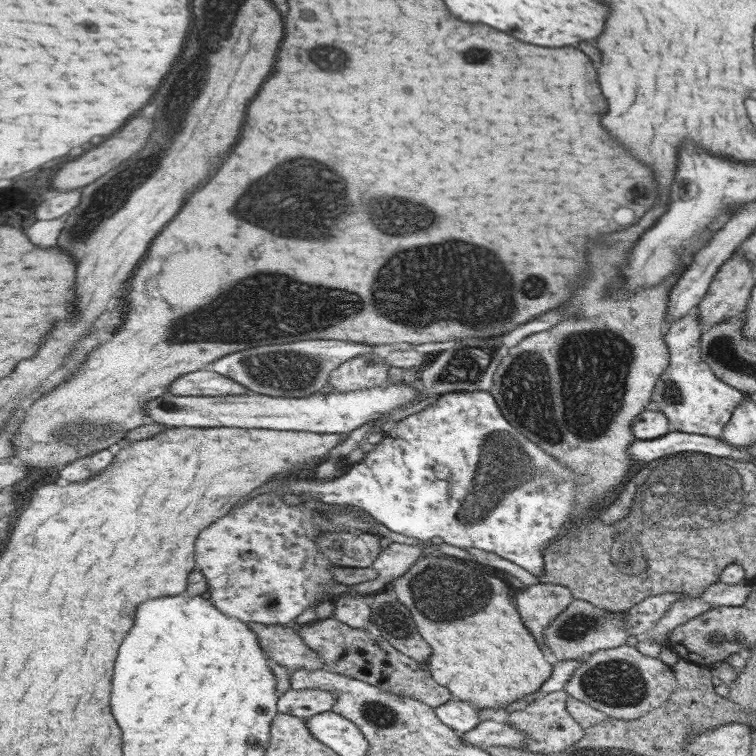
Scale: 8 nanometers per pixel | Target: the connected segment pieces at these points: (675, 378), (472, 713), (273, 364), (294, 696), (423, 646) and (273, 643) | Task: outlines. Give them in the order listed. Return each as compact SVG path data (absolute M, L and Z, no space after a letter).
M696 309L666 327L666 347L667 350L671 350L671 370L667 370L663 378L658 378L659 386L654 386L652 409L659 411L668 420L669 427L673 431L718 438L724 432L724 426L728 424L734 409L741 404L745 394L715 378L707 364L700 359L700 336L703 329Z
M449 700L434 708L435 714L442 723L458 733L466 733L479 725L480 717L477 716L477 708L468 702Z
M315 339L290 343L269 343L268 345L248 347L247 350L228 354L207 365L223 376L232 378L247 387L249 392L279 398L303 398L317 392L329 380L329 374L345 360L373 353L376 345L359 344L349 339Z
M289 689L278 697L277 711L308 719L315 714L331 711L336 702L334 698L335 693L319 689Z
M386 589L382 593L375 593L369 598L370 620L371 624L375 623L377 632L391 642L391 646L401 652L401 654L413 658L415 662L427 662L430 657L430 646L419 636L415 630L415 625L411 613L396 597L391 589Z
M250 623L249 628L258 636L258 642L270 662L289 669L317 671L323 669L319 653L311 650L299 636L297 627L260 625Z

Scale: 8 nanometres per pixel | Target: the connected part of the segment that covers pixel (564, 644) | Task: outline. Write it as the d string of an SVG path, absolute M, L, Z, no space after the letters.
M574 598L563 612L548 622L544 628L543 636L545 645L552 652L556 662L565 660L579 660L586 658L594 652L621 646L627 636L628 621L626 612L612 612L603 607L597 607L589 600Z

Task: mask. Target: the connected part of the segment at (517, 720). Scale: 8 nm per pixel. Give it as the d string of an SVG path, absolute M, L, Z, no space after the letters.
M560 692L557 696L544 697L532 704L511 711L507 718L507 724L525 735L526 744L523 746L529 752L535 754L557 754L567 747L575 745L585 735L585 729L571 716L566 709L566 702L569 696Z

